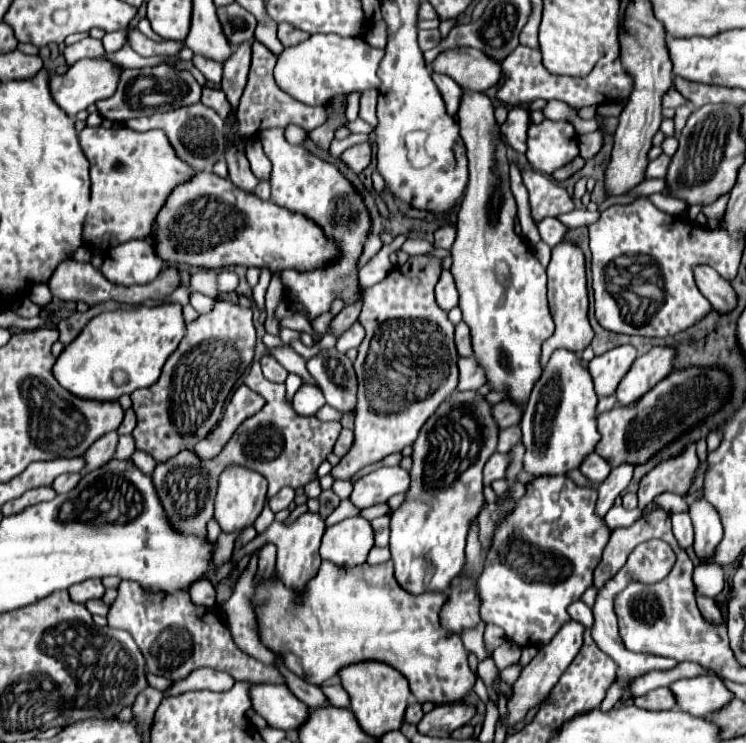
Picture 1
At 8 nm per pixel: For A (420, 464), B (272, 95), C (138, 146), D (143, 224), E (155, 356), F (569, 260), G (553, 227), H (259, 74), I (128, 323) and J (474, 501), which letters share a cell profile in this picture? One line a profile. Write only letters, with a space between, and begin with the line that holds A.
A J
B H
C D
E I
F
G

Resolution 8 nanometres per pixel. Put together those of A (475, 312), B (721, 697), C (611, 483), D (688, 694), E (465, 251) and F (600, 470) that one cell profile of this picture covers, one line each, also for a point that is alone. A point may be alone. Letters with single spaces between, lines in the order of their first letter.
A E
B D
C
F

